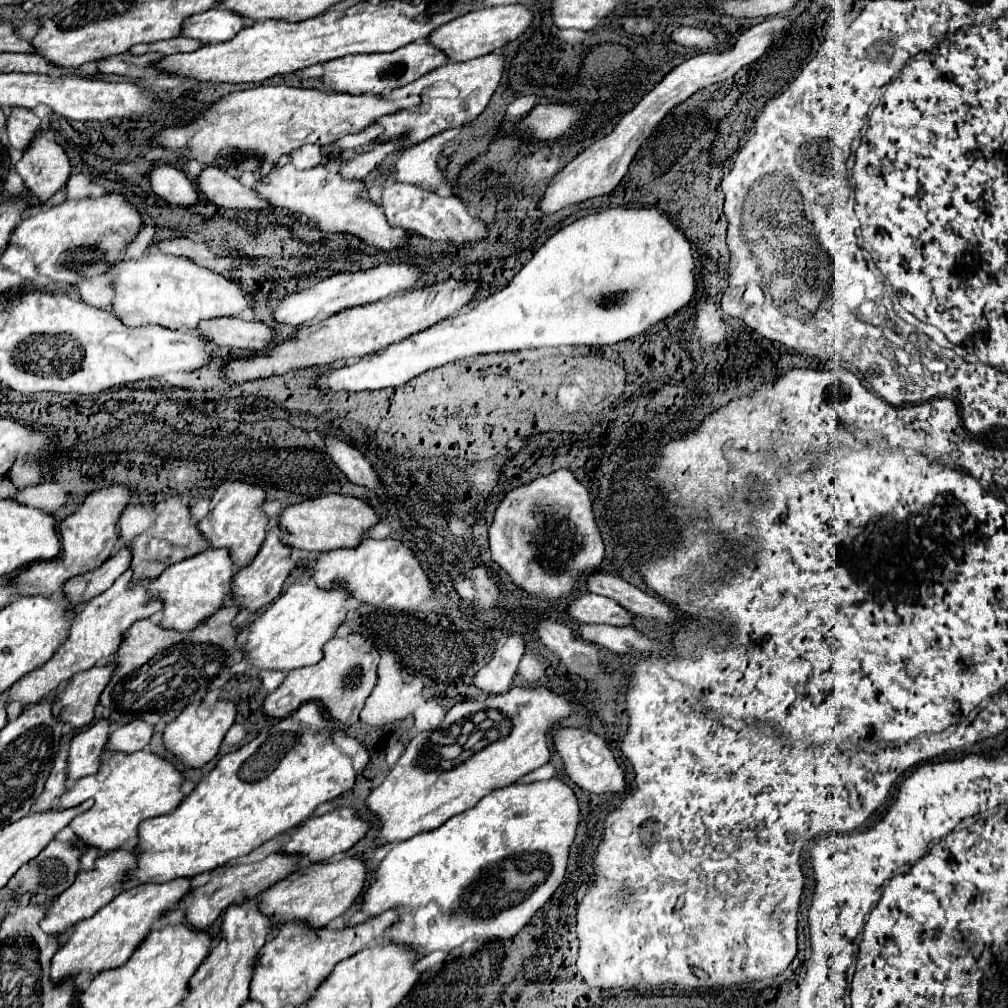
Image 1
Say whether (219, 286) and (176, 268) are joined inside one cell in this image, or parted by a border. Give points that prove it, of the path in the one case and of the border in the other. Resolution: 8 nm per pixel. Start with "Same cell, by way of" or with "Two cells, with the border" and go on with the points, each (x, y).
Same cell, by way of (197, 278)

